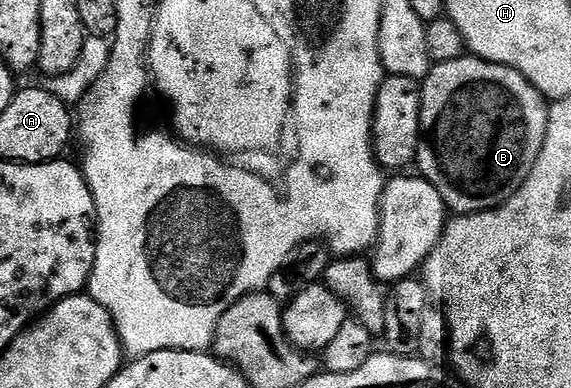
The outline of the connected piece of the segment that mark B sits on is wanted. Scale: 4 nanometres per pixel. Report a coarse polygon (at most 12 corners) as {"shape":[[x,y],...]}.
{"shape":[[476,56],[421,82],[415,166],[491,212],[543,148],[550,103]]}

